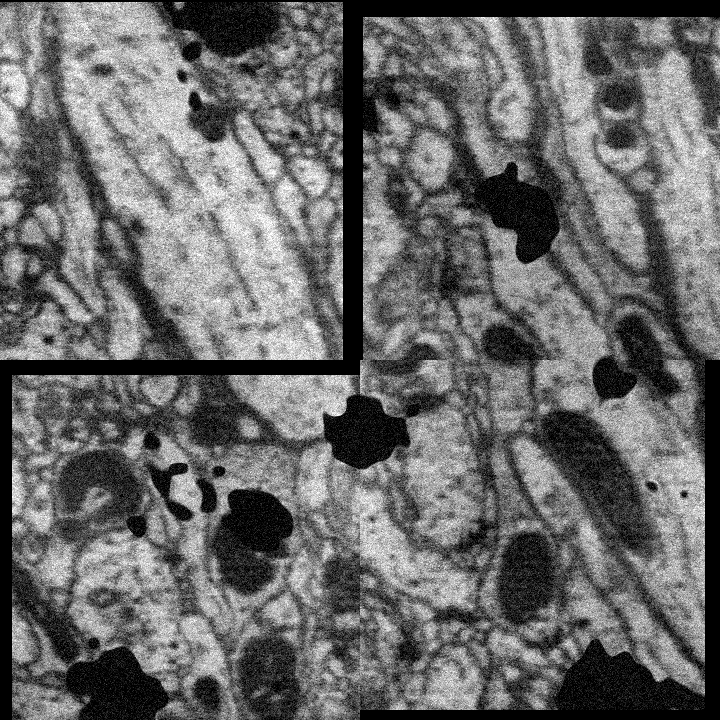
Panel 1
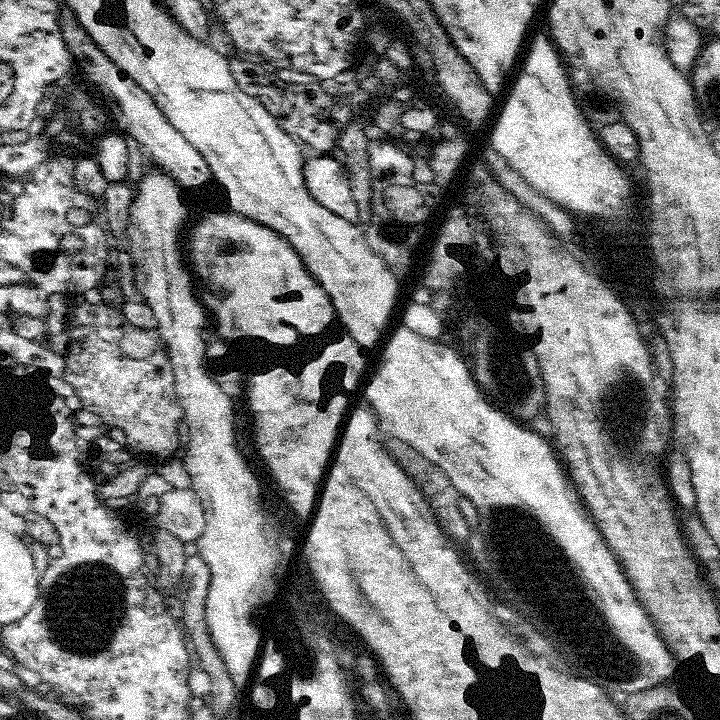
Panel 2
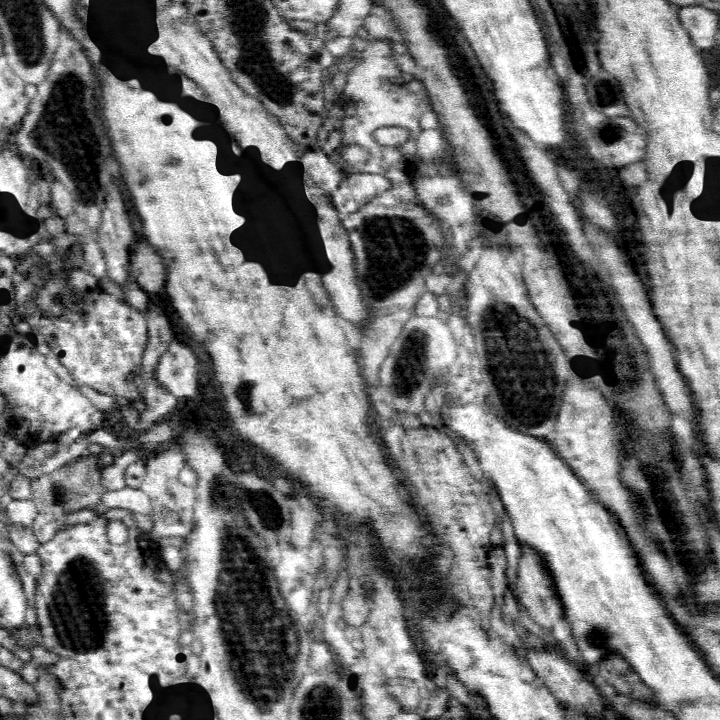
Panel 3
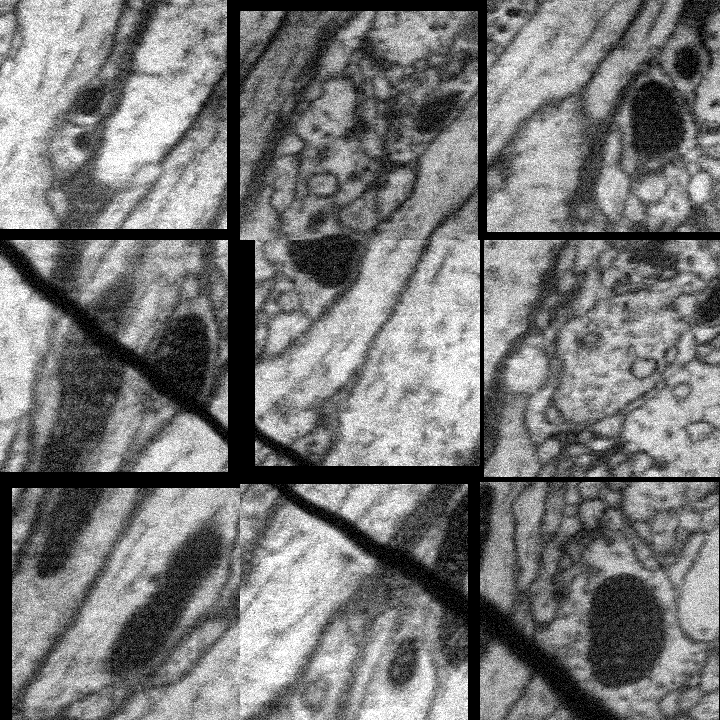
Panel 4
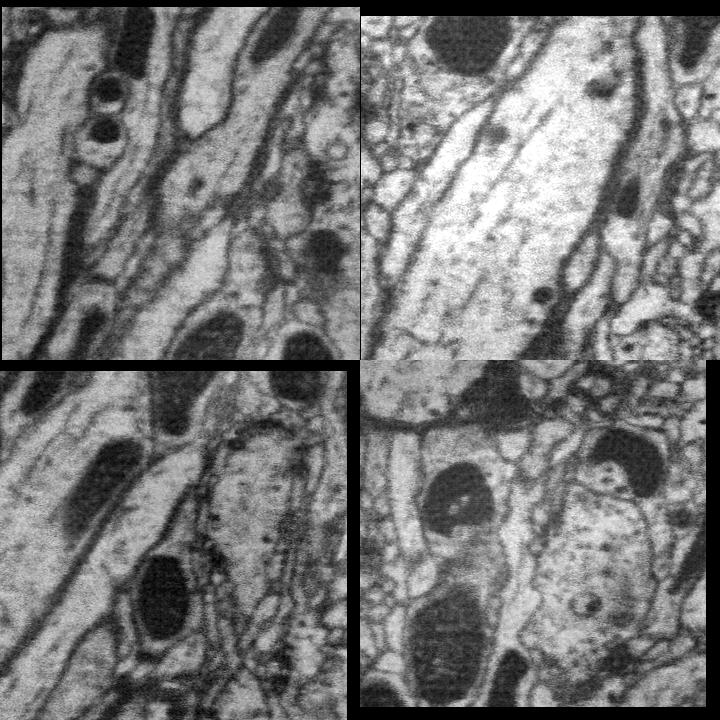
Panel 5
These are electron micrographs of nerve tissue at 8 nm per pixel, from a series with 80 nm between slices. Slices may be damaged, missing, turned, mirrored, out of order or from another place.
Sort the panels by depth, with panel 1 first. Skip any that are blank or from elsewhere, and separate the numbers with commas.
1, 5, 3, 4, 2

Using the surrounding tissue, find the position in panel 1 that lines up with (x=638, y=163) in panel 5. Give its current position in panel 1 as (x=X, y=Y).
(x=64, y=150)

